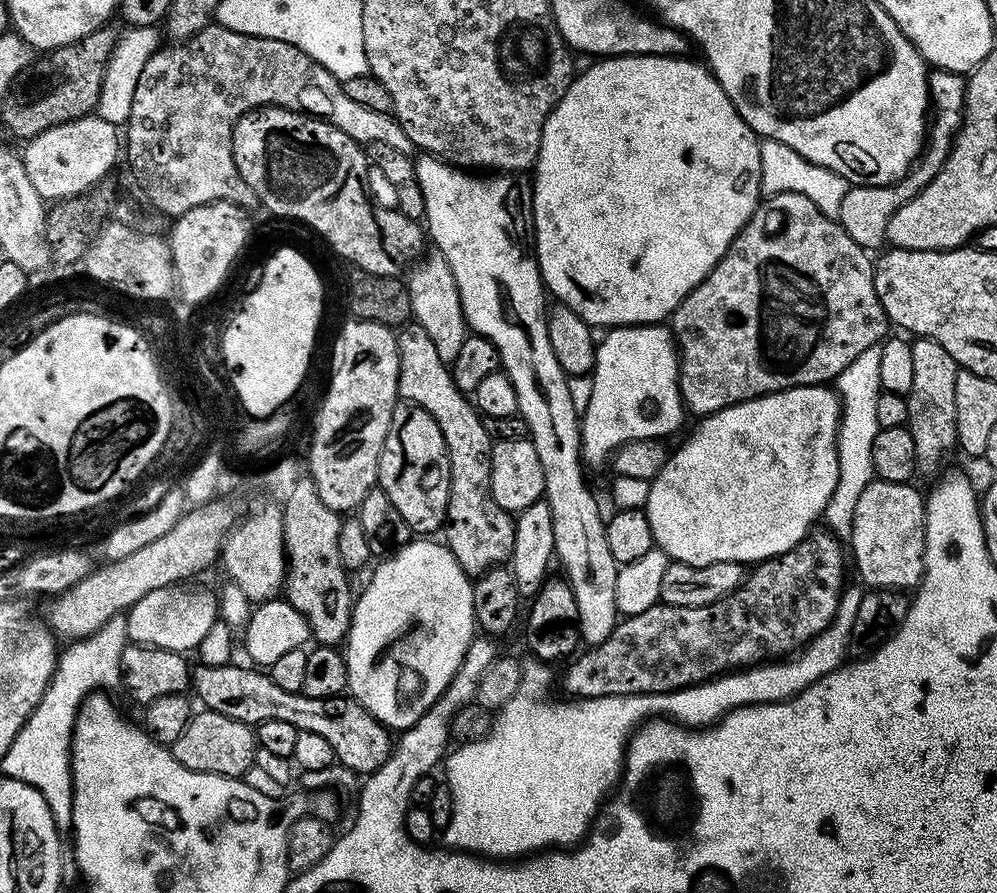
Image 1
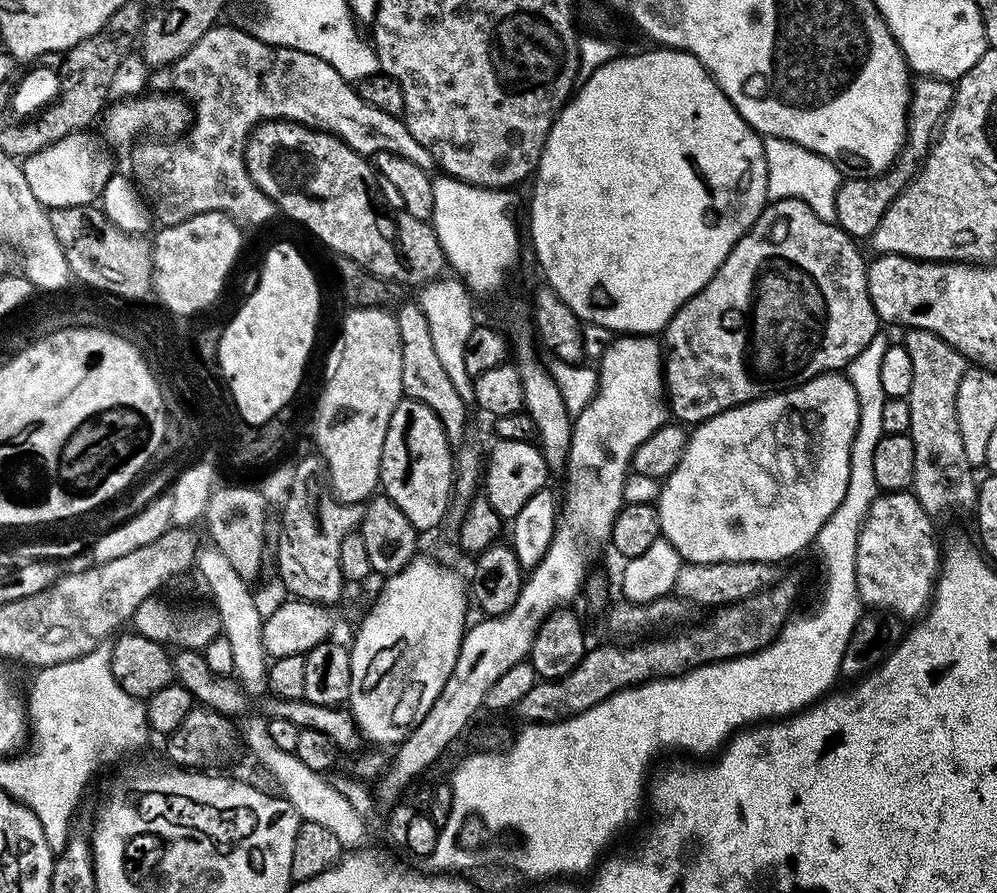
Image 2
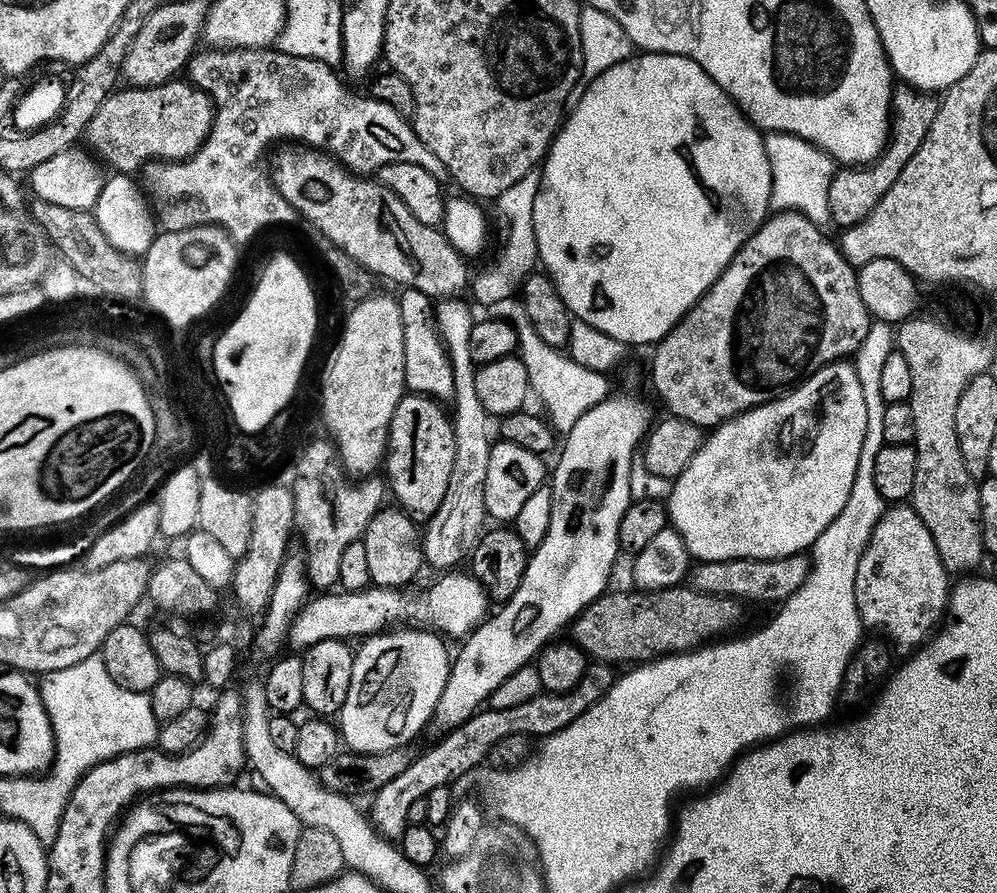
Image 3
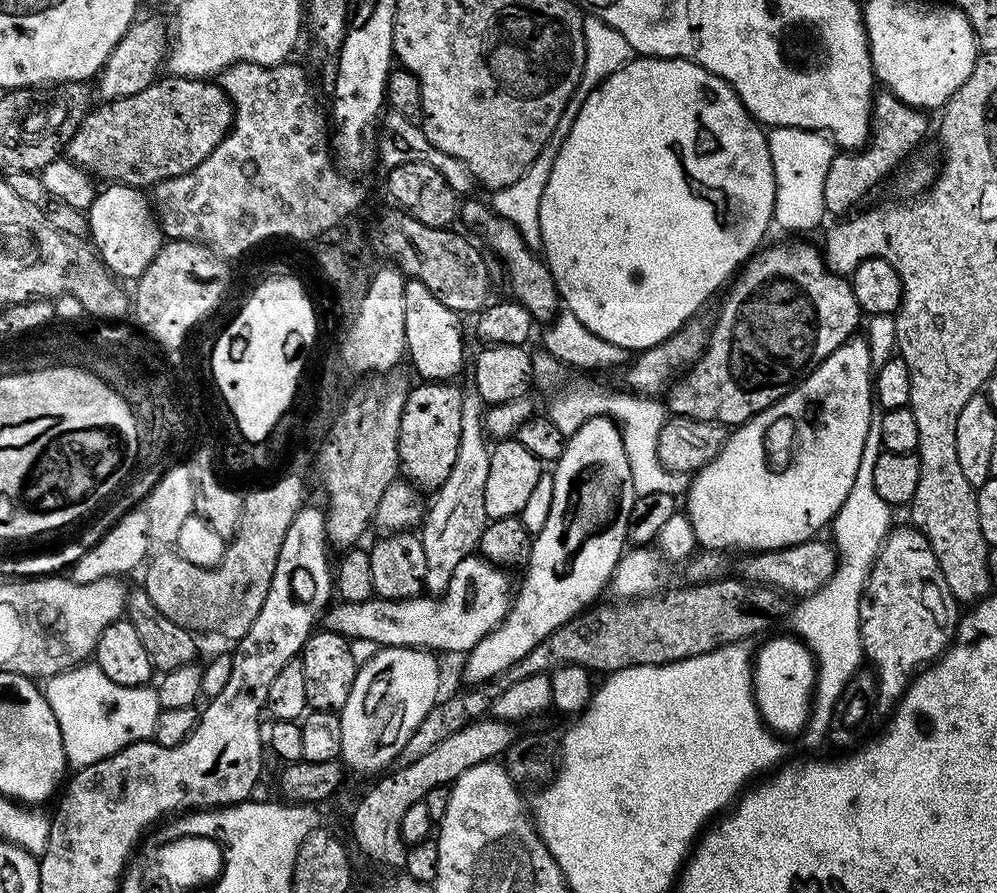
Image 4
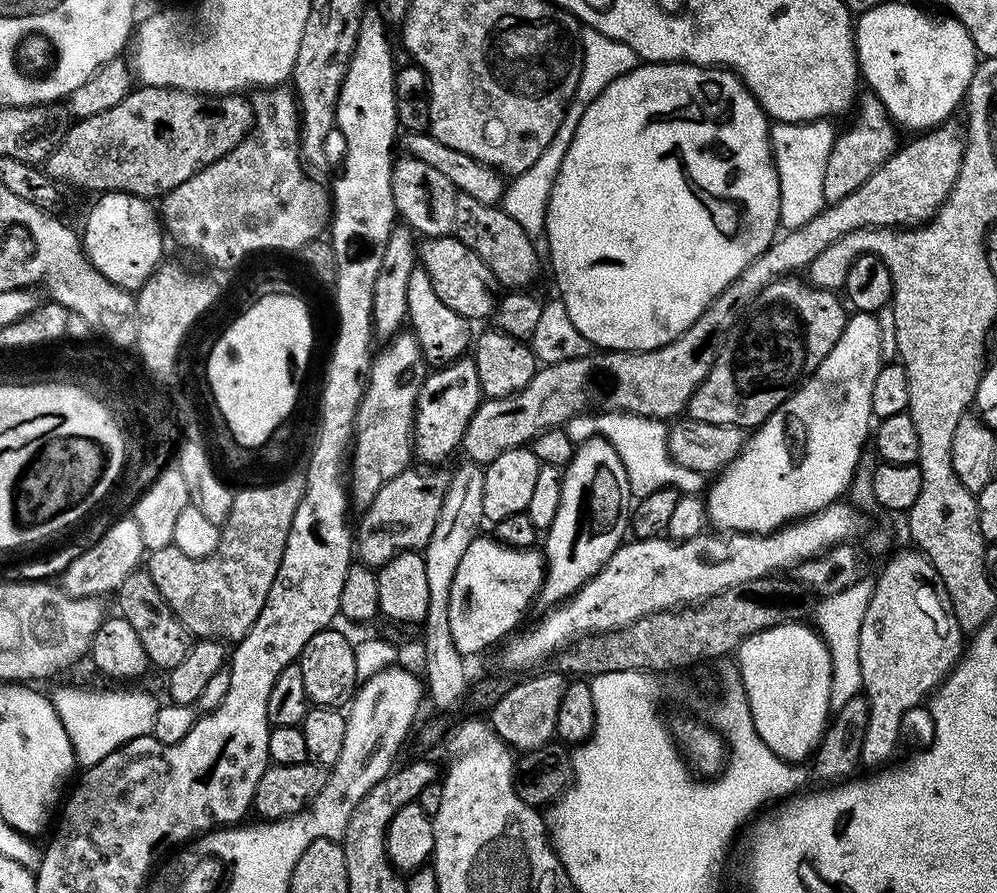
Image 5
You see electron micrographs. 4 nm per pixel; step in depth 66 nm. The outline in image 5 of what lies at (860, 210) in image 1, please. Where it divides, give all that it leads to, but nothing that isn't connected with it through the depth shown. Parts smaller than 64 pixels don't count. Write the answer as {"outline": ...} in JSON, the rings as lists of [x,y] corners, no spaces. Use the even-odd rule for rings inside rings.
{"outline":[[[871,90],[859,93],[851,116],[848,129],[837,135],[830,150],[830,162],[826,162],[826,175],[822,181],[825,205],[837,204],[842,202],[842,198],[846,198],[846,194],[854,194],[854,190],[858,190],[858,186],[862,186],[862,182],[866,182],[866,178],[870,178],[870,174],[878,170],[878,166],[886,163],[898,147],[897,125],[888,115],[886,106],[882,106],[880,99]]]}

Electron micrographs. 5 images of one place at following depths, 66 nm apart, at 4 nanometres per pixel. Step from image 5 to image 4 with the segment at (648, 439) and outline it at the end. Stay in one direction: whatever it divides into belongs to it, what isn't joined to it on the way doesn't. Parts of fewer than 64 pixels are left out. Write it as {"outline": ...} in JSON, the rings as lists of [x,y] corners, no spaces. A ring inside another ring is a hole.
{"outline":[[[578,384],[566,389],[553,400],[548,415],[565,438],[574,435],[576,430],[592,417],[609,417],[621,427],[624,450],[637,496],[656,493],[680,496],[687,493],[691,484],[689,475],[670,472],[658,461],[658,437],[668,417],[665,403],[657,397],[641,396],[640,393],[630,390],[623,391],[610,392],[604,388],[590,388],[586,384]]]}

